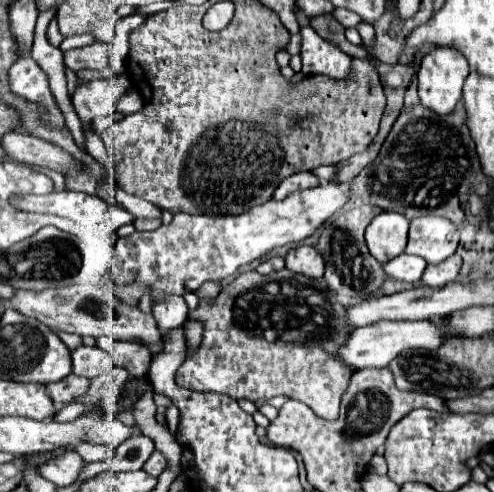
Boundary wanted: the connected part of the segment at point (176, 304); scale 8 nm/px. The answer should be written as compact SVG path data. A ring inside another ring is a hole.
M164 299L162 303L156 303L152 307L152 315L158 323L158 329L160 331L168 331L168 329L174 329L178 327L180 323L186 321L186 303L184 299Z

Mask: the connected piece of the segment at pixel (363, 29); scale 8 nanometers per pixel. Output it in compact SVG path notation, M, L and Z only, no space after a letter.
M358 23L358 33L362 37L362 45L366 45L364 49L368 49L372 45L372 39L374 39L374 27L370 23Z

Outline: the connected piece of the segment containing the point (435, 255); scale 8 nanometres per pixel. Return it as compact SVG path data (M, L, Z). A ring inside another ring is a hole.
M418 217L410 221L406 253L420 255L428 263L440 263L456 253L458 231L440 217Z

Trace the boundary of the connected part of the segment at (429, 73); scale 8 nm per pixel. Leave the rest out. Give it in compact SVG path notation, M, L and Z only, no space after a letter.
M436 45L432 47L420 63L418 69L418 95L420 101L436 111L438 115L446 115L448 111L452 111L458 103L458 99L462 97L462 83L468 77L468 61L466 57L452 45Z

